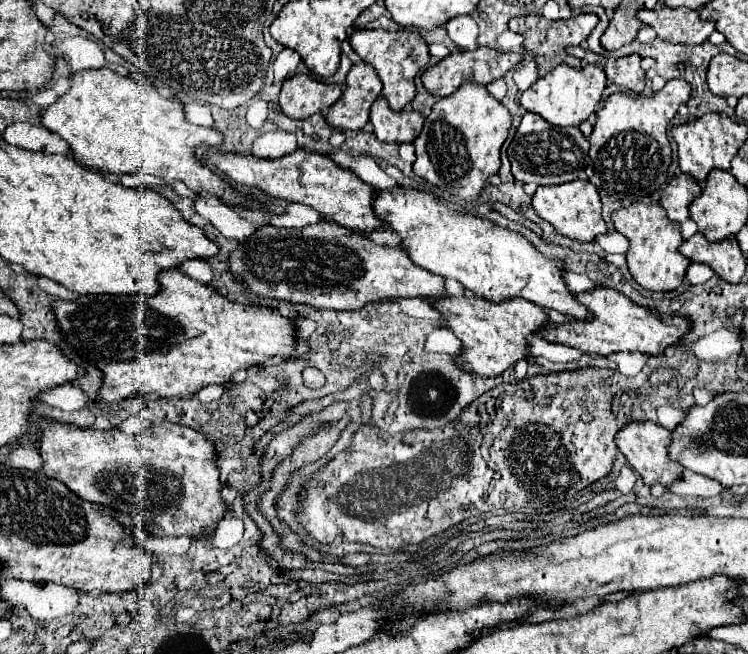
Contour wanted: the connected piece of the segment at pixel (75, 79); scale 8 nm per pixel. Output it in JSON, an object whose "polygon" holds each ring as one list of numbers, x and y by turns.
{"polygon":[[108,67,102,69,84,69,76,71,70,77,70,91,60,95,54,105,42,109,42,125,48,131,60,135,68,145,72,155,86,167,102,169,108,173,148,173,164,179,164,183,172,183,174,179,184,181,194,193,206,191,230,205,244,205,246,197,238,195,226,181,222,181,216,173,212,173,200,159,194,155,194,149,200,145,216,147,222,143,222,133,208,127,198,127,186,121,182,103,162,97,152,85,144,85,134,81,132,77,124,77]]}

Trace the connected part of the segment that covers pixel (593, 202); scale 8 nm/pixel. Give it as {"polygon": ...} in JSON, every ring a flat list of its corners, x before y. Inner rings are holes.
{"polygon":[[576,179,564,185,538,187,538,191,532,197,532,207,544,221,552,223,554,229,564,237,570,237,576,241,594,241,598,235,606,233,600,195,598,195,598,189,590,181]]}

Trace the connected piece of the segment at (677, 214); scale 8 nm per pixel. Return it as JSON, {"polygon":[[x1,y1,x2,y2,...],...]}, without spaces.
{"polygon":[[680,173,678,177,674,177,668,187,662,191,662,197,660,197,660,205,666,209,668,213,668,219,676,221,676,223,682,223,690,217,690,201,696,199,700,195,702,187,698,185,698,181,690,175,684,175]]}

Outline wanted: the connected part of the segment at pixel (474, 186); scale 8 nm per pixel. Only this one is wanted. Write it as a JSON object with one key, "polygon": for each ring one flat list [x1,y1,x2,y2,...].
{"polygon":[[466,83,452,95,436,101,424,121,422,133,414,139,414,173,428,183,464,199,476,201,490,175,500,169,500,147,510,131,510,113,486,87]]}

